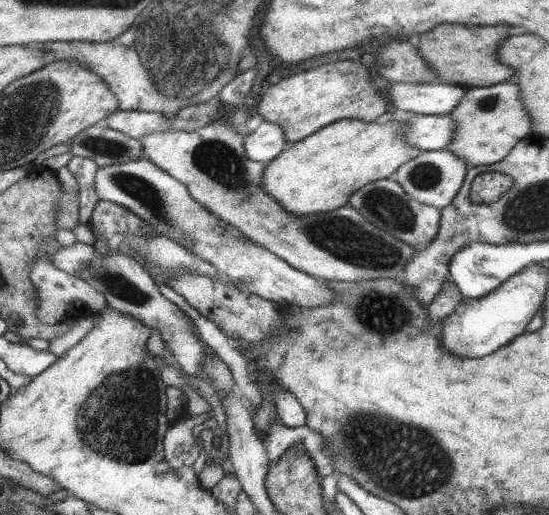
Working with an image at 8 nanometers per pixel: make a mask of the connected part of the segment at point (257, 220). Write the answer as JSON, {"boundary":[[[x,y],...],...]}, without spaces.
{"boundary":[[[244,71],[220,89],[217,96],[221,99],[223,113],[219,119],[209,123],[208,126],[190,132],[157,131],[142,136],[139,140],[142,143],[145,158],[176,181],[182,182],[188,193],[200,205],[207,207],[214,215],[224,220],[228,226],[237,229],[242,236],[271,251],[292,269],[312,278],[320,279],[320,281],[402,280],[404,268],[417,250],[414,247],[392,237],[381,229],[376,229],[347,205],[329,212],[306,214],[304,217],[293,216],[290,212],[282,209],[282,206],[269,193],[261,189],[261,174],[264,171],[265,163],[250,161],[245,154],[244,136],[236,133],[225,123],[225,115],[237,105],[242,104],[244,95],[248,93],[248,89],[252,85],[252,79],[254,79],[254,75],[246,75],[246,71]]]}

